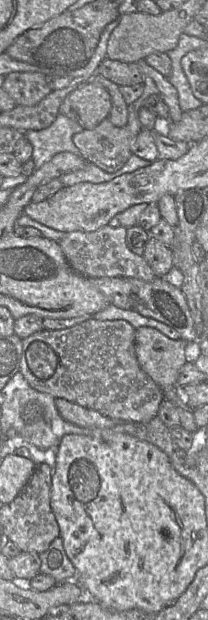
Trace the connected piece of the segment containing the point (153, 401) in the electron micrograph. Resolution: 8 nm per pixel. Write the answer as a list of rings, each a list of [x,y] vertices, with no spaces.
[[[90,318],[70,328],[42,330],[22,339],[20,372],[35,390],[96,410],[115,420],[147,423],[158,414],[162,389],[141,369],[135,354],[136,329],[125,320]]]

